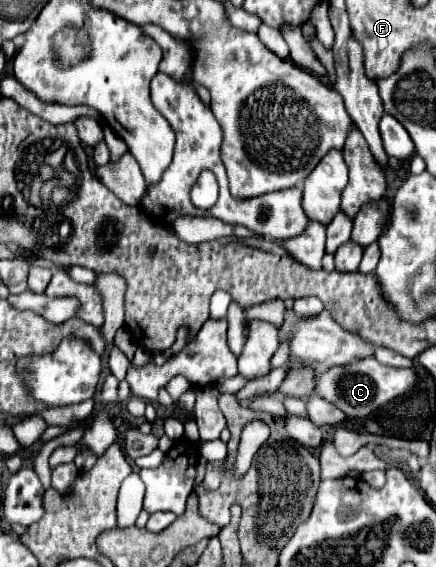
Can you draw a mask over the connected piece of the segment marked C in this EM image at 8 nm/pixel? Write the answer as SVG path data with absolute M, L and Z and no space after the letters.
M361 359L347 367L331 367L327 373L315 373L315 391L347 413L347 417L363 419L393 399L411 393L417 387L415 369L397 369L381 365L377 359Z

